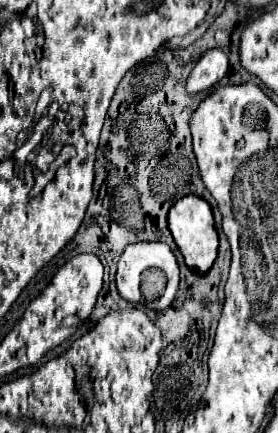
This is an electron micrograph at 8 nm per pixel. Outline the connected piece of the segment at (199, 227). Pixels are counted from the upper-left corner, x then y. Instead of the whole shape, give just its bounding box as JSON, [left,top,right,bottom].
[167,196,219,274]

